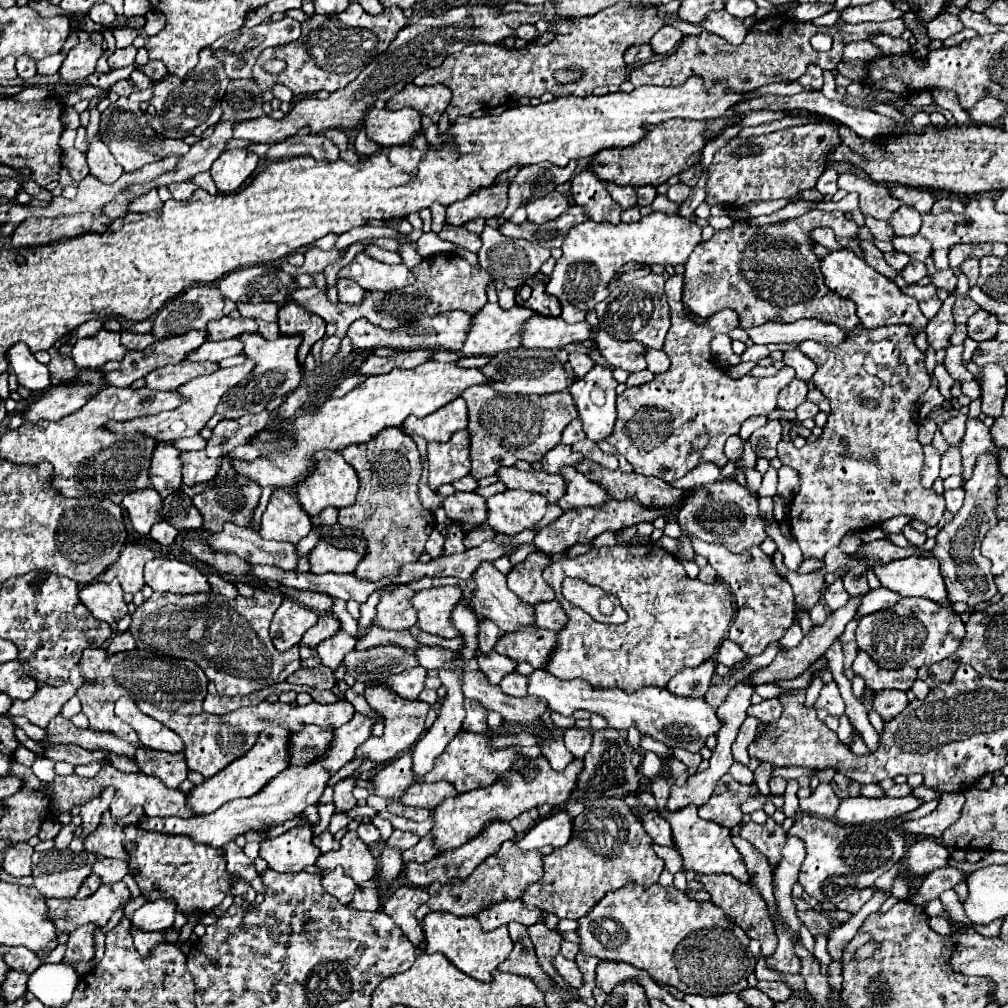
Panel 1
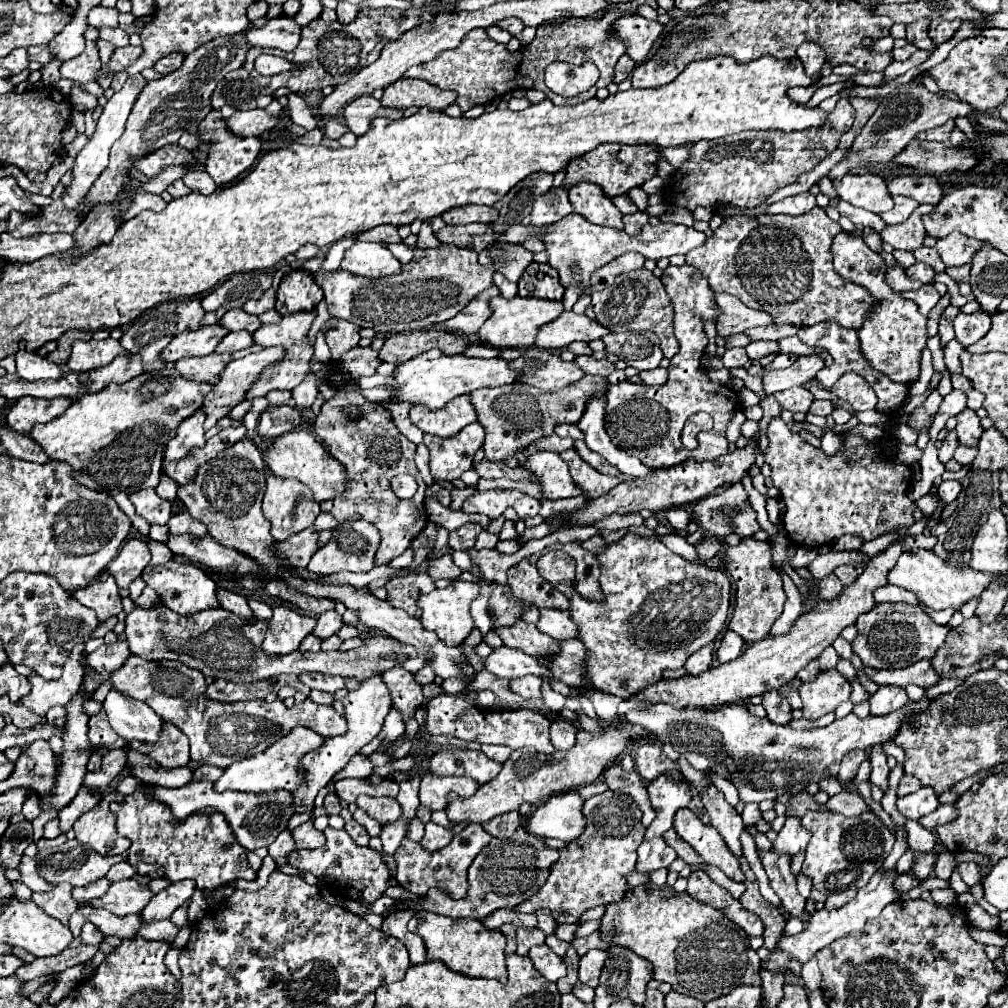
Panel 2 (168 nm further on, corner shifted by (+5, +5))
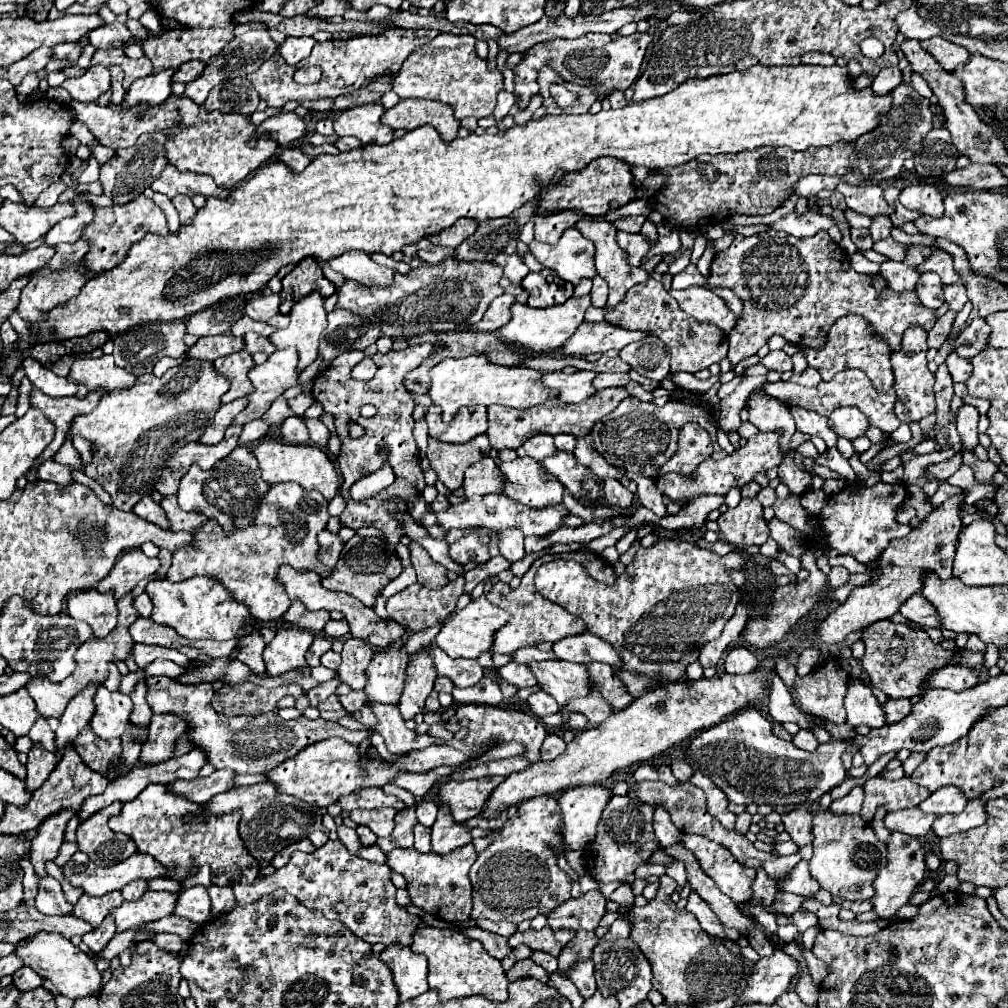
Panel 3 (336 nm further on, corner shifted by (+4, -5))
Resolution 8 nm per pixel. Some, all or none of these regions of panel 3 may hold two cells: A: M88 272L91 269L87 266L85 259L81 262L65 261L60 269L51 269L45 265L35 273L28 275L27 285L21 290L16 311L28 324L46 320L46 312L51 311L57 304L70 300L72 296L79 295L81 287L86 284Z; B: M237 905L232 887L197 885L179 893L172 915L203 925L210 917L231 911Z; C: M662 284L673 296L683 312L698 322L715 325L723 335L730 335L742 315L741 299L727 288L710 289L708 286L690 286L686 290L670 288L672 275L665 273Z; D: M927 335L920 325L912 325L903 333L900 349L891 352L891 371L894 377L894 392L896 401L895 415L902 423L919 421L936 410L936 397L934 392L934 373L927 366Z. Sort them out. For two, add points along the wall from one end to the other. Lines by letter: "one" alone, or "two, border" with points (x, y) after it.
A: one
B: two, border (207, 888), (206, 891), (210, 900), (210, 916)
C: two, border (712, 290), (726, 303), (739, 317)
D: one

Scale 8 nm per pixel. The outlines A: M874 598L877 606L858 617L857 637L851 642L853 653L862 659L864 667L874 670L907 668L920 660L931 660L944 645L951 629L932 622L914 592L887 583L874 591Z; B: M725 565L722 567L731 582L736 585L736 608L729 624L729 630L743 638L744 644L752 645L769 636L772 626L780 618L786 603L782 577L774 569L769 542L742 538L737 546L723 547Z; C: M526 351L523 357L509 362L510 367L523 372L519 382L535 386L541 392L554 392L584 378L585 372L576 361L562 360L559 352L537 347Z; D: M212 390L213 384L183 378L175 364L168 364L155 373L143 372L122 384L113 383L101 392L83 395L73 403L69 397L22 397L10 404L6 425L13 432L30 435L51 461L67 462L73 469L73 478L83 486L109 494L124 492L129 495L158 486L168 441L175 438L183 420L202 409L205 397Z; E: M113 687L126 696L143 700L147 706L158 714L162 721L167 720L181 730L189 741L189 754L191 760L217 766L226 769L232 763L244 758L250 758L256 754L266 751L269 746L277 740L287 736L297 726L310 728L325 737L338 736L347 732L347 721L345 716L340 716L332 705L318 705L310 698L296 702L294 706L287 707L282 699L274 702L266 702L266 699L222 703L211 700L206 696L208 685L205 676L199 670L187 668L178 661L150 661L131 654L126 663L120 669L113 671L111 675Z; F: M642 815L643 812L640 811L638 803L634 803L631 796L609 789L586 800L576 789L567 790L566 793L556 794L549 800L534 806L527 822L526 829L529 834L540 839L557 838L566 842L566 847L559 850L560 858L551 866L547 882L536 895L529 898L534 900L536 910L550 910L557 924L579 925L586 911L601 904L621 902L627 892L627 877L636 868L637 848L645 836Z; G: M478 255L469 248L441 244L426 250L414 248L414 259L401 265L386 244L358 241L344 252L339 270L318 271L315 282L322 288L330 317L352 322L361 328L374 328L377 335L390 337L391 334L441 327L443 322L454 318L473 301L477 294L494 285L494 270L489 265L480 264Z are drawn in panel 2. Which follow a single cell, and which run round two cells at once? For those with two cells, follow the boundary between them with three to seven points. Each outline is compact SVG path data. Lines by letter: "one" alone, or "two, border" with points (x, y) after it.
A: two, border (877, 603), (903, 602), (911, 605), (920, 605)
B: one
C: one
D: two, border (71, 403), (60, 415), (50, 421), (36, 424), (30, 431), (30, 434)
E: one
F: two, border (585, 800), (582, 812), (586, 825), (577, 838), (566, 843)
G: two, border (401, 265), (398, 274), (379, 278), (367, 277), (351, 273), (347, 269), (340, 269)

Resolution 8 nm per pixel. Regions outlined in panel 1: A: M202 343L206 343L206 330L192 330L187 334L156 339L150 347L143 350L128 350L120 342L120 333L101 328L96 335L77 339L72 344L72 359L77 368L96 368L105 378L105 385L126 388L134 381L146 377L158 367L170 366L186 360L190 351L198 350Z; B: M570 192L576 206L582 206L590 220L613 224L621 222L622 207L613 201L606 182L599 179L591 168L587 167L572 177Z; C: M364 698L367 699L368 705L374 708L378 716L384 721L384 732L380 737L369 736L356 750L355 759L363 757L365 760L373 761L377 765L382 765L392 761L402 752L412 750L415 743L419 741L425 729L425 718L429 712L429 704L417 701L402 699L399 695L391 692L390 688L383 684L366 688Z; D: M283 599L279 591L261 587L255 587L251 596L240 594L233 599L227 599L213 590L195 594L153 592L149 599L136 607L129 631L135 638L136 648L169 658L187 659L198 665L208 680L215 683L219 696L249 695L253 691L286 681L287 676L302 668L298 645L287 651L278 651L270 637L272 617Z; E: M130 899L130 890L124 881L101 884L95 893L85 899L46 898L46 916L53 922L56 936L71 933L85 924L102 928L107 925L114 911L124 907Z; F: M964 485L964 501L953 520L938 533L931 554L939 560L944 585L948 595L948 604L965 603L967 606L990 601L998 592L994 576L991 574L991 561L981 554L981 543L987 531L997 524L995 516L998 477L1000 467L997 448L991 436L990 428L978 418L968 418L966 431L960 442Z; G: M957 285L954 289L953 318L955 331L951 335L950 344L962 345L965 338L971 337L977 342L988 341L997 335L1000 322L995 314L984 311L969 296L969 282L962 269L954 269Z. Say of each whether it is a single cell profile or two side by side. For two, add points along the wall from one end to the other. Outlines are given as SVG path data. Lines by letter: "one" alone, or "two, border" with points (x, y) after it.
A: two, border (127, 349), (119, 360), (108, 360), (98, 368)
B: one
C: one
D: one
E: one
F: two, border (996, 453), (988, 451), (981, 454), (975, 461), (971, 476), (964, 482)
G: two, border (979, 307), (966, 321), (968, 336)

